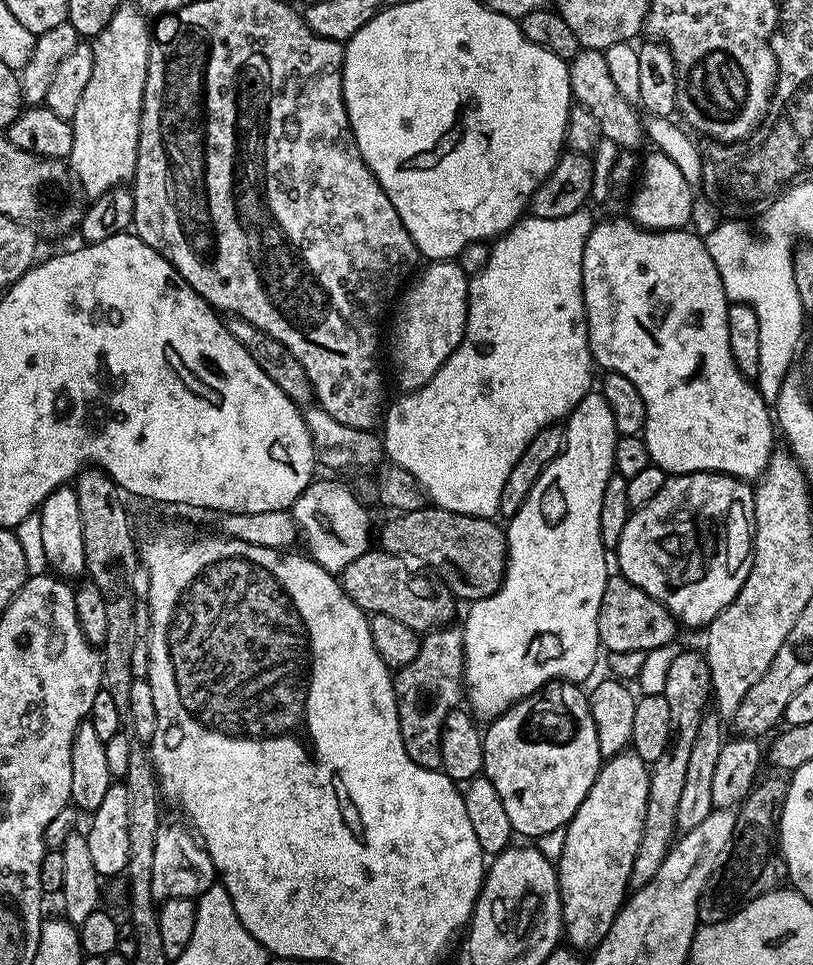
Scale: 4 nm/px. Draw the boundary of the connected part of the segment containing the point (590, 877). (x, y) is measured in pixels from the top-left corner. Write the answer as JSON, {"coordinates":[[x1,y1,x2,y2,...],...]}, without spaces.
{"coordinates":[[631,750,607,757,601,763,600,773,594,778,586,798,582,798,578,810,565,827,565,846,562,847,556,864,556,877,560,883,560,901,564,915,563,935,573,949,595,949,624,906,626,893,629,891,628,879,634,876,636,855,640,853,640,845,644,839,646,802,650,790,649,771,649,765]]}

